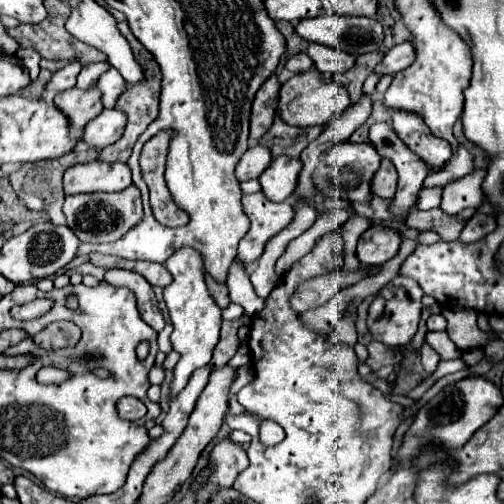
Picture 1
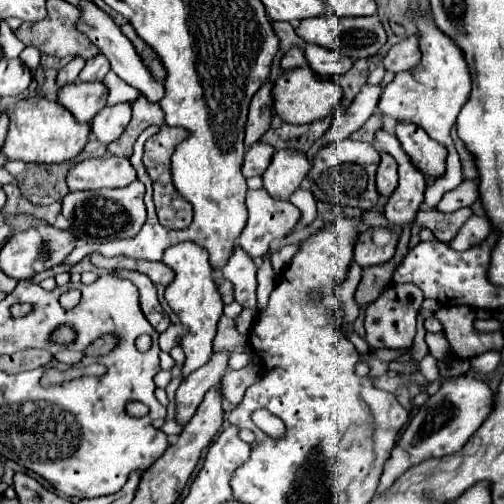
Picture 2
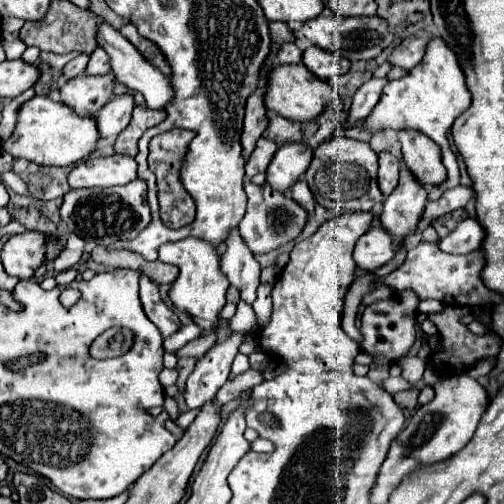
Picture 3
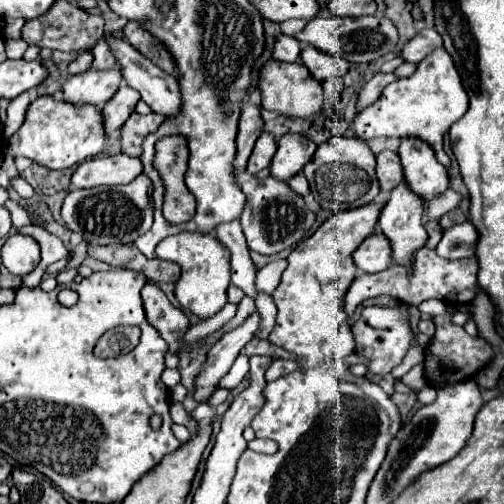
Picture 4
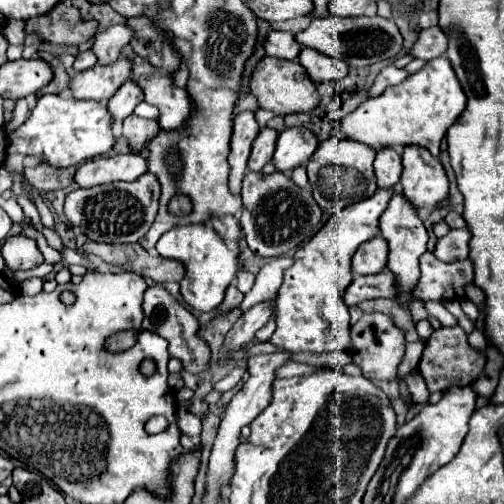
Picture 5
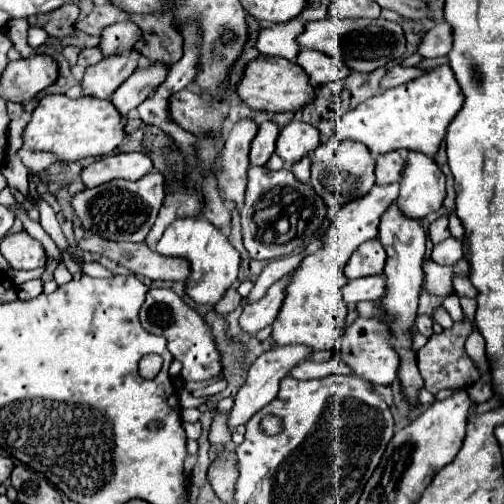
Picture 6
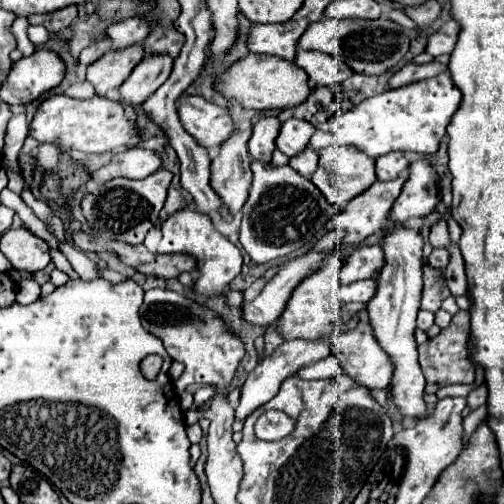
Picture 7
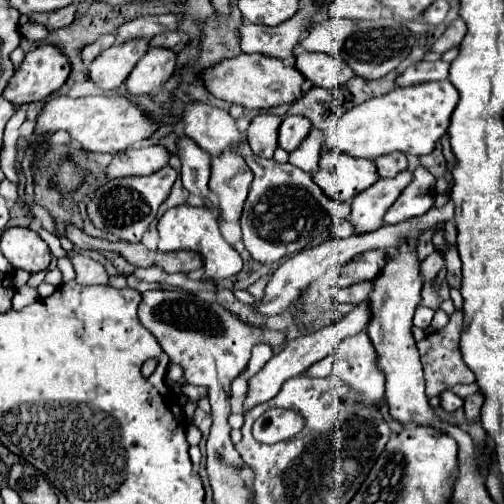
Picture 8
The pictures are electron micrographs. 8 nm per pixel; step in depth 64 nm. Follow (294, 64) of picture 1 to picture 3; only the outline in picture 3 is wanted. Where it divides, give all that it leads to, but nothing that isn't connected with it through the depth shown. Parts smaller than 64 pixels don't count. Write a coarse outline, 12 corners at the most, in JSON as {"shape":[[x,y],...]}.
{"shape":[[284,44],[278,52],[280,64],[300,64],[302,50]]}

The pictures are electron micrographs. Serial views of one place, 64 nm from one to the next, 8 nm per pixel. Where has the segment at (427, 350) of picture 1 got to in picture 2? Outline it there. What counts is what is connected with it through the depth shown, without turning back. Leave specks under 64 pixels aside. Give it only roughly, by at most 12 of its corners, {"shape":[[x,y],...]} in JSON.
{"shape":[[430,354],[420,360],[420,370],[428,382],[436,380],[438,366]]}

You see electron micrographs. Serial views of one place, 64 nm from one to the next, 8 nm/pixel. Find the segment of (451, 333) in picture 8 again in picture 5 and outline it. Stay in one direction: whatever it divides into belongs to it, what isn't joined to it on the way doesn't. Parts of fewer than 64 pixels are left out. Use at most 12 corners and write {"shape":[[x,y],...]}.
{"shape":[[460,326],[426,340],[418,370],[430,392],[470,386],[486,352]]}

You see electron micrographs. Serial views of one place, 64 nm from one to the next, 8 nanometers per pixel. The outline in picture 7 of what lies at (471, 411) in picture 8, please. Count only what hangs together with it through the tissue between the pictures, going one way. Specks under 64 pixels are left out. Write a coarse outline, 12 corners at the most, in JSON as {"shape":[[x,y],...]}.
{"shape":[[482,382],[468,394],[470,410],[486,404],[488,388]]}

